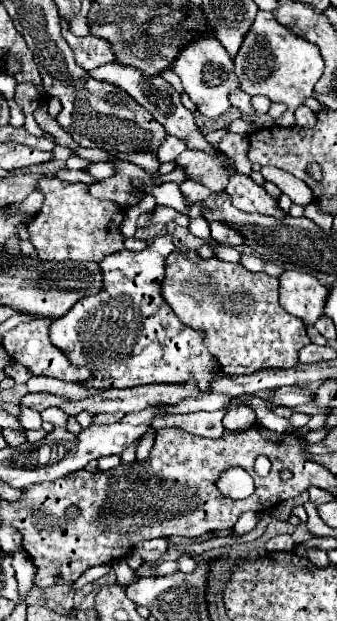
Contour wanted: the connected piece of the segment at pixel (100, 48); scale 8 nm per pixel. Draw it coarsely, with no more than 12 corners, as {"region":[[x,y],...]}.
{"region":[[62,25],[62,35],[82,69],[112,63],[110,43],[76,37]]}

